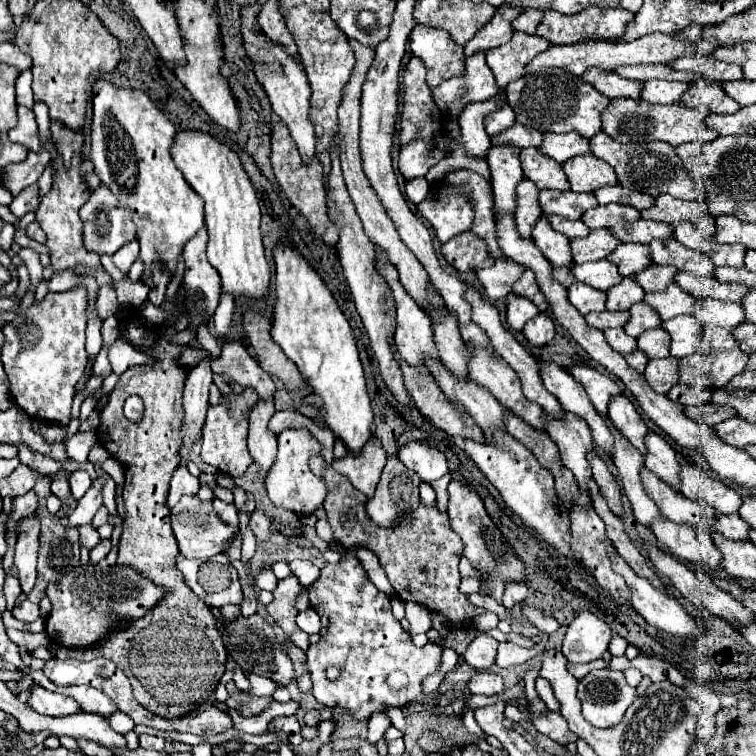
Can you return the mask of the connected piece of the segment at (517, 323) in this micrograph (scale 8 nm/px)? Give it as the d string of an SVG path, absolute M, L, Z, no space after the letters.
M510 293L506 297L506 307L508 307L508 313L506 313L506 321L508 325L514 329L514 331L522 331L524 323L532 317L538 315L538 309L536 305L532 305L532 301L528 301L526 297L520 297L516 293Z

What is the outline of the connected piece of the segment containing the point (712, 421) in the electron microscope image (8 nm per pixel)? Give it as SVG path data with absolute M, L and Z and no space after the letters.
M712 403L700 405L700 407L686 407L684 411L690 419L694 419L698 423L704 421L710 427L714 427L714 425L718 425L718 423L730 419L730 417L736 417L736 409L722 407L722 405L712 405Z

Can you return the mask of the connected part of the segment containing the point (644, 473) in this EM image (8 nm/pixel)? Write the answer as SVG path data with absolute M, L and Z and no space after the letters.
M642 467L640 477L642 477L642 485L644 485L648 497L652 497L652 501L656 503L656 507L660 509L660 513L666 519L670 519L674 523L688 523L698 529L712 531L714 509L708 503L688 501L682 493L668 487L662 479L658 479L646 467Z

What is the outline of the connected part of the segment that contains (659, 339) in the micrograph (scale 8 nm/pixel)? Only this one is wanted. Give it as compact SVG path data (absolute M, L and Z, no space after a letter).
M662 327L648 329L638 337L638 349L644 351L650 359L668 357L670 355L670 337L668 331Z

